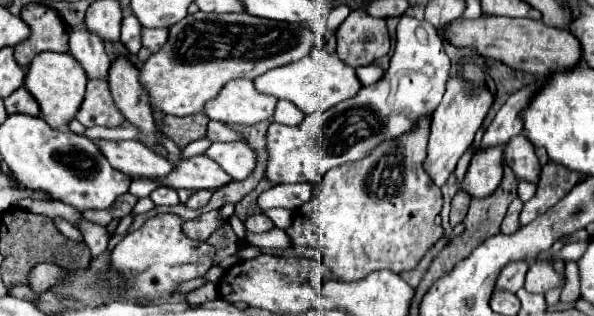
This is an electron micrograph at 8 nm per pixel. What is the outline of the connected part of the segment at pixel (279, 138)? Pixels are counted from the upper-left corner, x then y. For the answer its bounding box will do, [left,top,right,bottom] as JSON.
[266,16,450,184]

